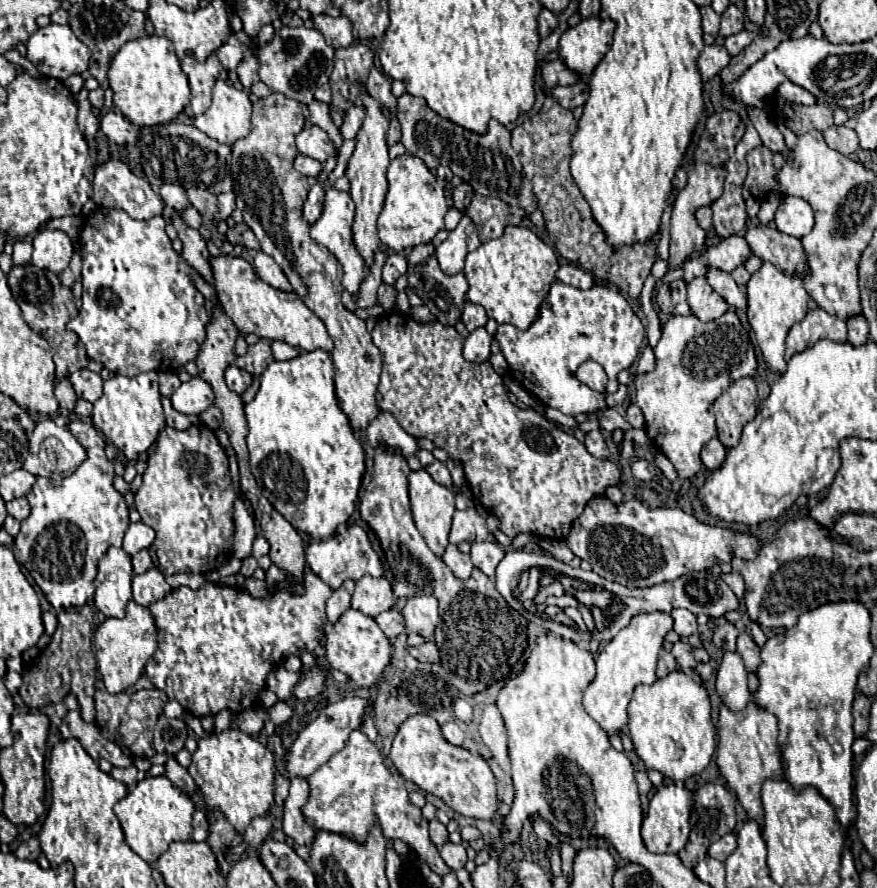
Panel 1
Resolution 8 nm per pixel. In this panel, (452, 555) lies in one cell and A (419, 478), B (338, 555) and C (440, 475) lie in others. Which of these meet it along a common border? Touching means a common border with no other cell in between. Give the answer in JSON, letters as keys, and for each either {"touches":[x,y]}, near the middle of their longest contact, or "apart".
{"A":{"touches":[445,551]},"B":"apart","C":"apart"}

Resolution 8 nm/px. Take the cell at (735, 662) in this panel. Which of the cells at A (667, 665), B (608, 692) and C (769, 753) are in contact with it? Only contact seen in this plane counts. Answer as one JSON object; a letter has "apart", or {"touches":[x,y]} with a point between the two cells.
{"A":"apart","B":"apart","C":{"touches":[733,708]}}

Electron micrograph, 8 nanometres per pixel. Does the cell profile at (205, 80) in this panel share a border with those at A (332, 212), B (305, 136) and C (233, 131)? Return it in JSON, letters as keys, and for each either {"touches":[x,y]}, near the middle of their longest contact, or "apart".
{"A":"apart","B":"apart","C":{"touches":[210,103]}}

